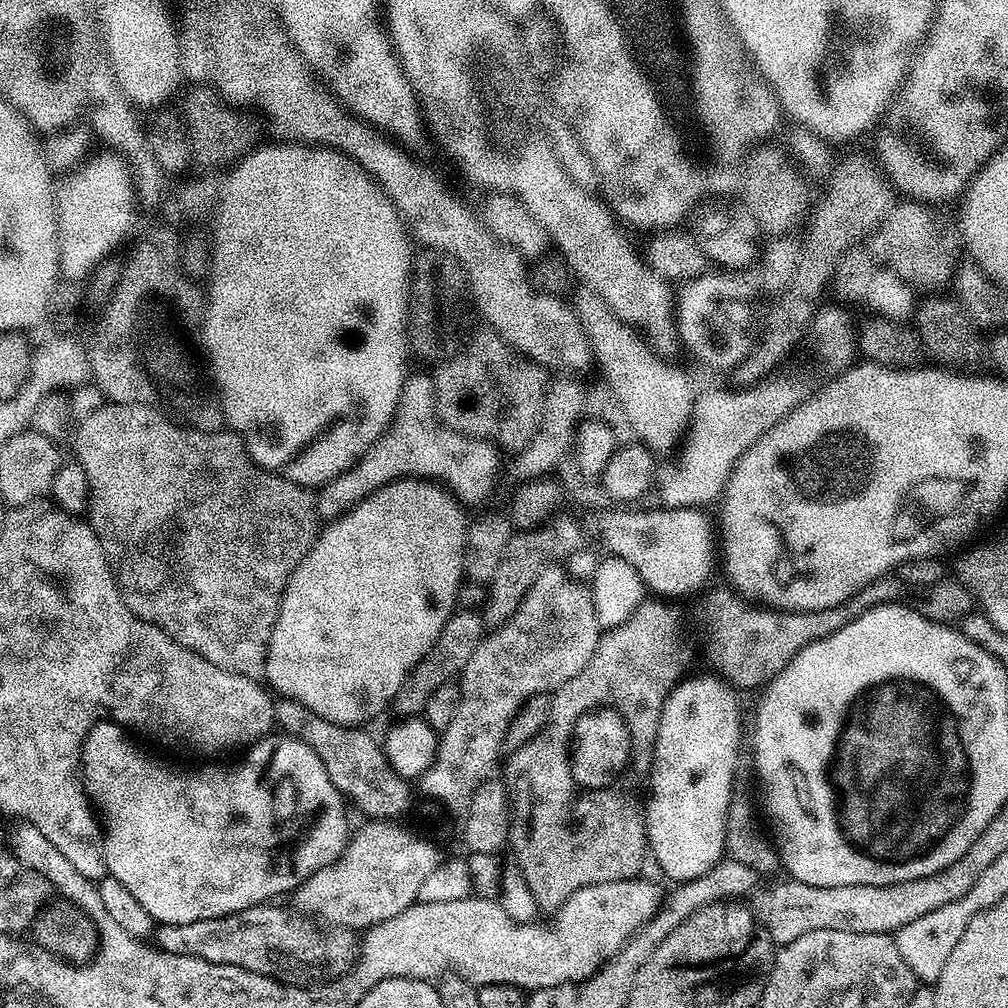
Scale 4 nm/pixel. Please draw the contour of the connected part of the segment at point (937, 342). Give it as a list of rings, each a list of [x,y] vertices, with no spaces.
[[[928,294],[924,301],[917,303],[914,308],[914,327],[921,349],[933,356],[937,365],[958,372],[976,374],[981,371],[983,364],[989,363],[988,345],[981,329],[965,314],[959,300],[948,294]]]

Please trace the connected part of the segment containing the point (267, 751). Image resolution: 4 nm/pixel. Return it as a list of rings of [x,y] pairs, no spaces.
[[[100,720],[86,734],[84,739],[84,747],[80,749],[80,766],[82,769],[82,783],[87,796],[93,805],[98,809],[99,815],[102,817],[102,835],[104,837],[104,867],[107,875],[118,878],[118,882],[122,882],[122,886],[126,886],[126,890],[130,890],[130,894],[134,894],[134,898],[138,898],[138,902],[142,902],[142,906],[152,916],[153,921],[162,924],[181,924],[182,922],[198,922],[206,918],[218,918],[219,916],[229,916],[235,912],[246,910],[255,904],[267,904],[275,901],[276,896],[280,896],[283,892],[288,894],[295,893],[298,885],[301,884],[310,874],[317,872],[322,866],[328,866],[330,862],[334,862],[342,854],[342,850],[348,845],[348,837],[350,835],[350,827],[348,828],[348,816],[344,813],[345,797],[341,796],[340,791],[334,786],[334,782],[330,782],[330,774],[326,774],[326,766],[322,766],[322,758],[318,758],[318,754],[314,754],[314,750],[310,750],[310,746],[306,746],[306,742],[301,740],[299,736],[290,736],[287,734],[269,734],[260,739],[257,744],[251,745],[243,753],[244,756],[237,764],[216,764],[220,762],[200,762],[197,768],[175,768],[172,764],[167,764],[164,760],[155,760],[152,756],[147,756],[129,735],[125,729],[119,724],[113,724],[111,720]]]

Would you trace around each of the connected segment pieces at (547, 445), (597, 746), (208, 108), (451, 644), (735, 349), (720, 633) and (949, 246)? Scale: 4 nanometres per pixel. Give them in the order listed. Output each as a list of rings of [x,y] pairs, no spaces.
[[[556,374],[544,385],[544,397],[542,398],[542,410],[540,421],[536,427],[535,434],[525,448],[511,457],[513,481],[523,482],[525,480],[536,480],[539,476],[555,473],[560,459],[569,455],[576,436],[577,425],[584,416],[583,398],[585,385],[579,384],[577,378],[572,374]]]
[[[645,598],[639,606],[636,607],[634,612],[630,614],[624,622],[618,625],[616,628],[609,628],[607,631],[601,635],[598,646],[594,650],[594,654],[590,658],[590,662],[582,670],[582,674],[578,674],[574,678],[570,678],[570,682],[566,682],[557,688],[554,695],[550,700],[550,707],[548,709],[548,721],[546,726],[541,732],[530,742],[526,742],[518,750],[507,753],[506,759],[503,761],[504,764],[504,776],[502,775],[502,783],[505,788],[508,789],[508,794],[510,797],[510,819],[508,821],[508,844],[512,852],[516,855],[515,867],[522,874],[522,878],[526,882],[526,886],[530,886],[532,891],[532,897],[536,900],[537,909],[544,910],[555,910],[561,907],[566,902],[566,898],[570,898],[570,894],[574,894],[574,890],[578,890],[583,884],[591,884],[598,880],[631,880],[633,878],[639,877],[641,875],[640,867],[644,864],[644,856],[646,860],[646,853],[648,852],[648,835],[644,832],[644,810],[645,805],[642,803],[642,793],[646,788],[646,781],[649,779],[650,773],[652,771],[652,755],[654,754],[654,746],[656,745],[656,731],[658,730],[658,722],[660,721],[660,711],[664,705],[664,699],[669,696],[672,692],[672,687],[680,683],[682,677],[685,675],[684,672],[684,644],[680,641],[680,616],[671,608],[671,603],[665,602],[660,598]]]
[[[196,86],[191,90],[193,92],[184,100],[182,115],[192,135],[190,148],[195,163],[197,160],[204,168],[231,166],[257,147],[259,140],[256,139],[260,136],[260,128],[262,132],[262,124],[251,111],[224,103],[220,95],[207,86]]]
[[[453,611],[452,616],[446,622],[446,626],[442,626],[442,634],[438,634],[438,642],[434,642],[434,646],[412,667],[412,674],[406,678],[406,682],[398,690],[398,694],[392,699],[390,705],[391,711],[396,711],[397,717],[415,716],[423,713],[426,706],[426,698],[430,698],[430,694],[434,690],[438,690],[438,686],[442,686],[447,680],[459,677],[463,672],[466,662],[470,662],[470,654],[474,654],[474,650],[480,641],[486,635],[486,625],[484,617],[479,611],[476,612],[460,612]]]
[[[708,270],[691,280],[679,285],[678,295],[674,300],[674,315],[676,317],[676,334],[680,343],[692,356],[697,356],[704,364],[712,368],[731,370],[742,362],[752,351],[758,335],[758,312],[756,316],[756,296],[752,288],[743,280],[743,275],[729,274],[724,270]]]
[[[889,574],[879,576],[874,583],[867,584],[845,604],[813,612],[781,612],[761,606],[741,596],[731,587],[723,587],[709,587],[703,593],[704,632],[708,635],[711,671],[720,679],[727,680],[737,690],[756,687],[759,689],[767,685],[768,681],[777,676],[808,644],[842,630],[842,626],[858,619],[868,609],[877,608],[879,604],[895,604],[903,601],[906,595],[903,582],[894,574]]]
[[[904,198],[893,203],[884,217],[884,252],[888,255],[887,267],[898,273],[913,289],[944,290],[949,287],[958,263],[958,228],[939,207],[919,200]]]

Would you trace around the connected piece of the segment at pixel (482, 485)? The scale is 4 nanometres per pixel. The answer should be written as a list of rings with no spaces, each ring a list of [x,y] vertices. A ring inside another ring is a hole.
[[[420,372],[413,376],[405,375],[392,424],[376,439],[374,446],[362,454],[360,461],[315,493],[316,515],[321,521],[331,522],[382,486],[405,478],[435,480],[443,484],[461,504],[480,504],[496,484],[496,475],[500,472],[499,455],[501,453],[491,440],[464,436],[442,423],[436,415],[436,395],[431,375],[423,376]]]

